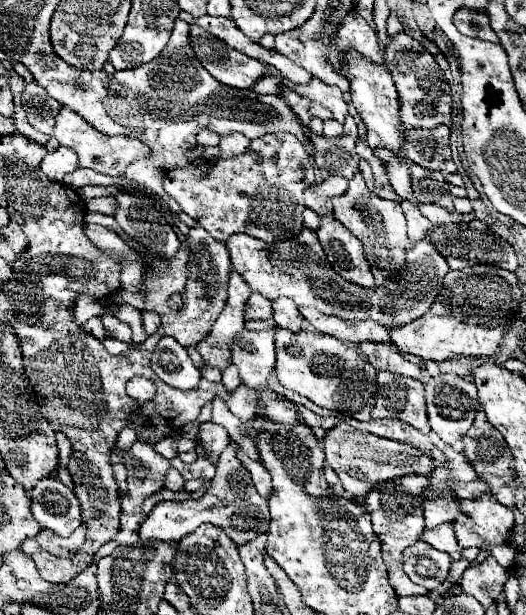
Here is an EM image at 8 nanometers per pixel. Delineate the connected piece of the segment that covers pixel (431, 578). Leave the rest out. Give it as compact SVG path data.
M419 540L409 550L405 550L405 574L419 586L435 590L441 582L447 580L453 558Z

